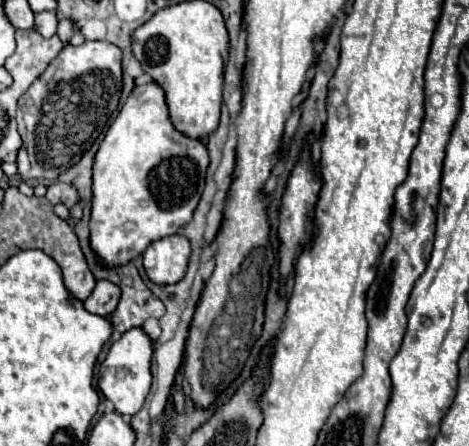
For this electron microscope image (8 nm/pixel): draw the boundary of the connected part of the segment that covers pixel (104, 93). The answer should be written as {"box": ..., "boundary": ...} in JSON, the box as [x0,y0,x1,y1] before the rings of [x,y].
{"box":[16,42,122,180],"boundary":[[[84,42],[84,44],[80,44],[80,46],[70,46],[70,44],[66,44],[64,50],[60,52],[60,56],[46,68],[46,72],[20,96],[16,120],[18,120],[18,132],[20,132],[20,136],[22,136],[22,148],[20,148],[20,152],[18,152],[16,166],[18,166],[18,176],[20,176],[22,180],[30,180],[30,178],[56,180],[64,170],[68,170],[70,166],[74,166],[74,164],[82,158],[82,154],[92,146],[92,138],[96,140],[96,138],[102,134],[102,130],[106,128],[106,124],[108,124],[112,112],[118,108],[118,100],[120,100],[120,92],[122,92],[122,68],[120,68],[120,58],[122,58],[120,48],[114,46],[114,44],[110,44],[110,42]]]}

